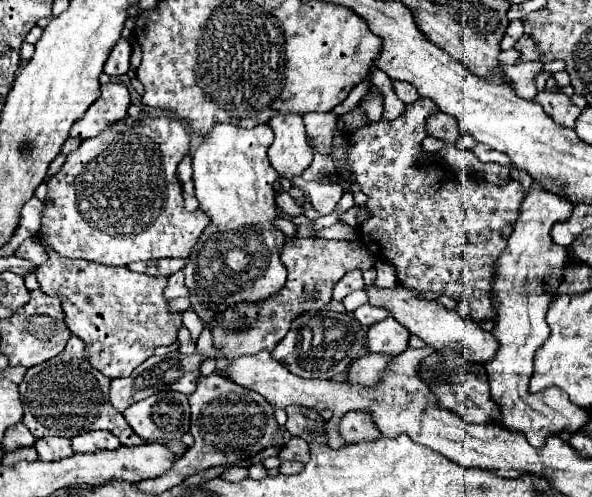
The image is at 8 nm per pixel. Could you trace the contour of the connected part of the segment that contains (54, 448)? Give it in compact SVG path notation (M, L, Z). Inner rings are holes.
M61 436L39 438L35 442L35 450L39 452L39 460L43 460L43 462L59 462L63 458L73 456L71 440L69 438L61 438Z

